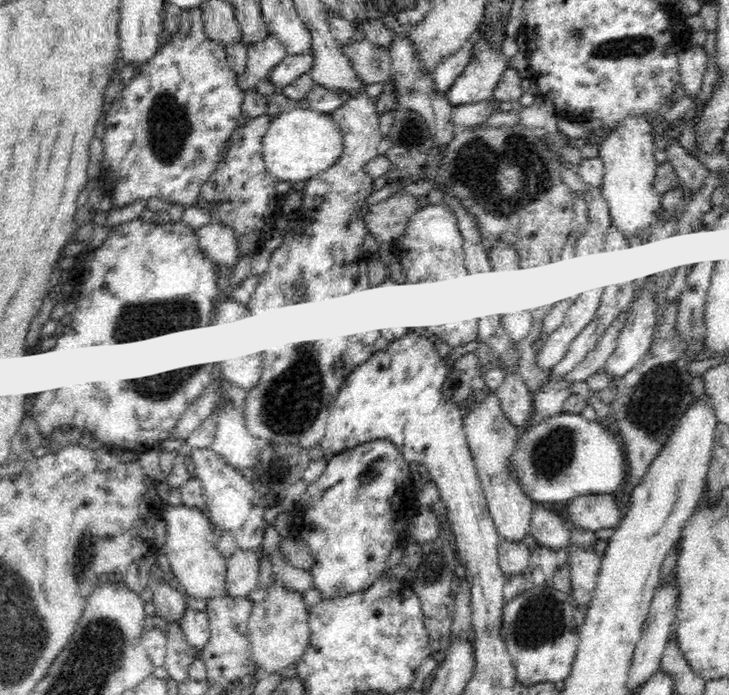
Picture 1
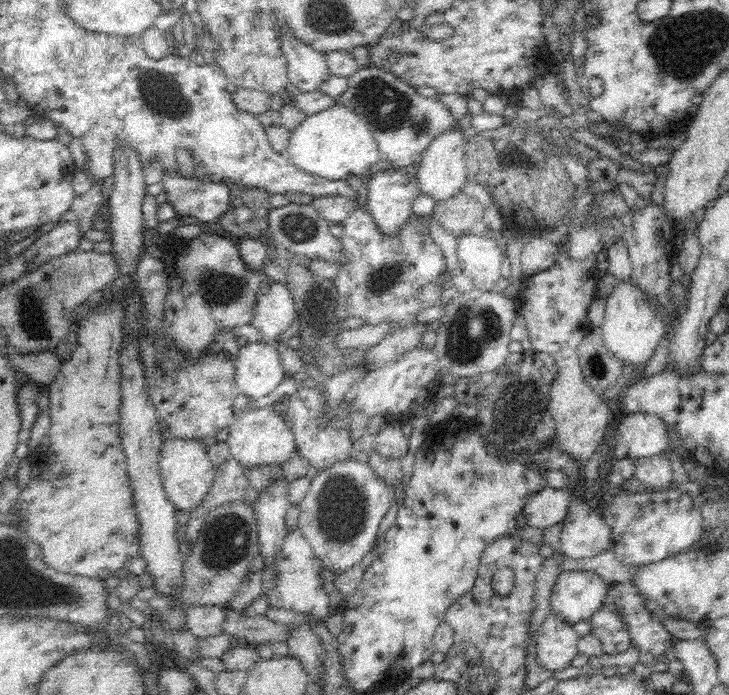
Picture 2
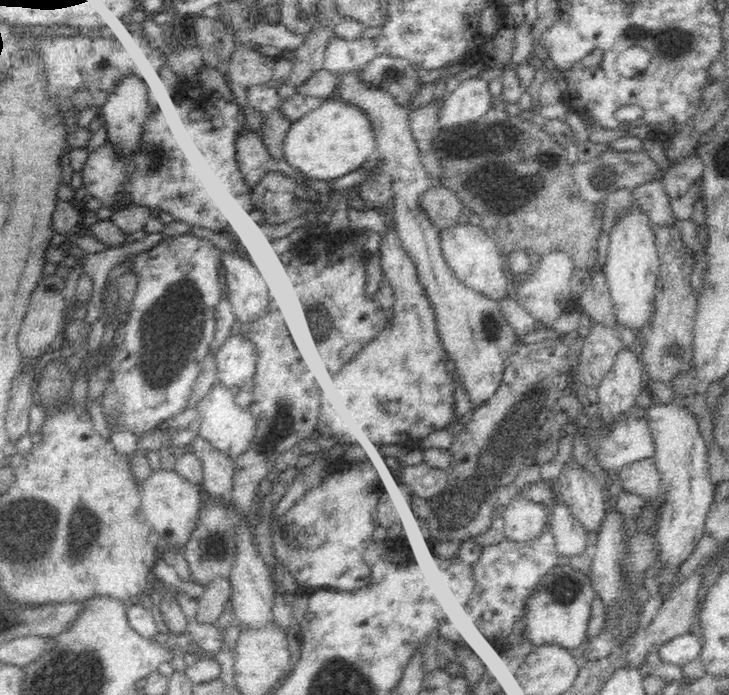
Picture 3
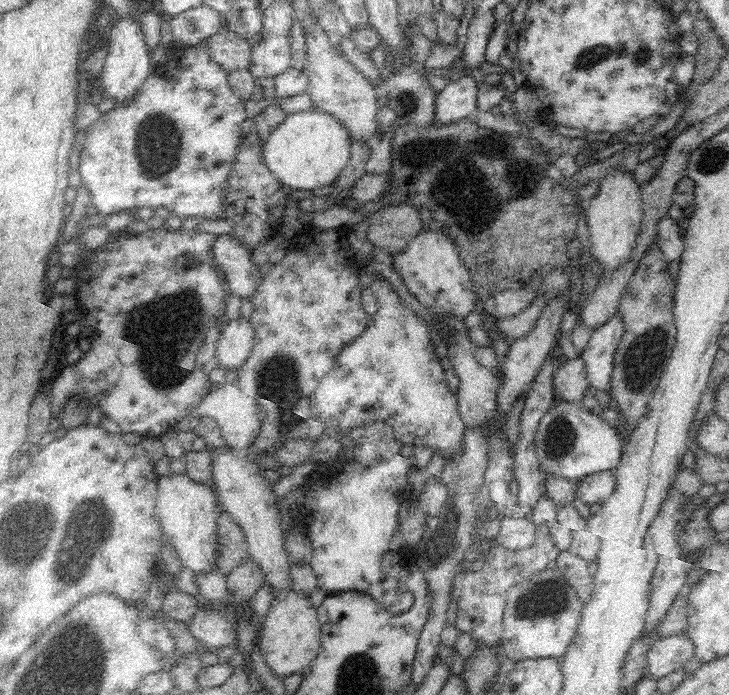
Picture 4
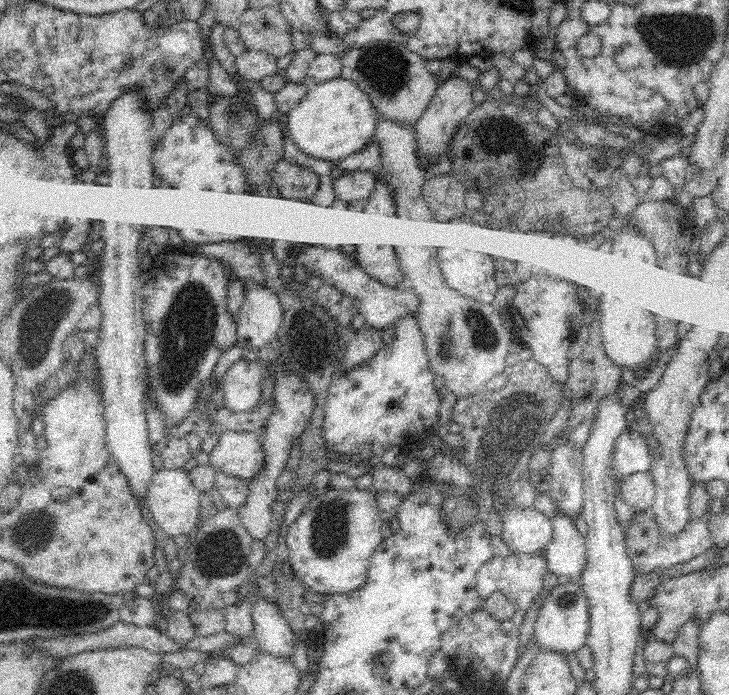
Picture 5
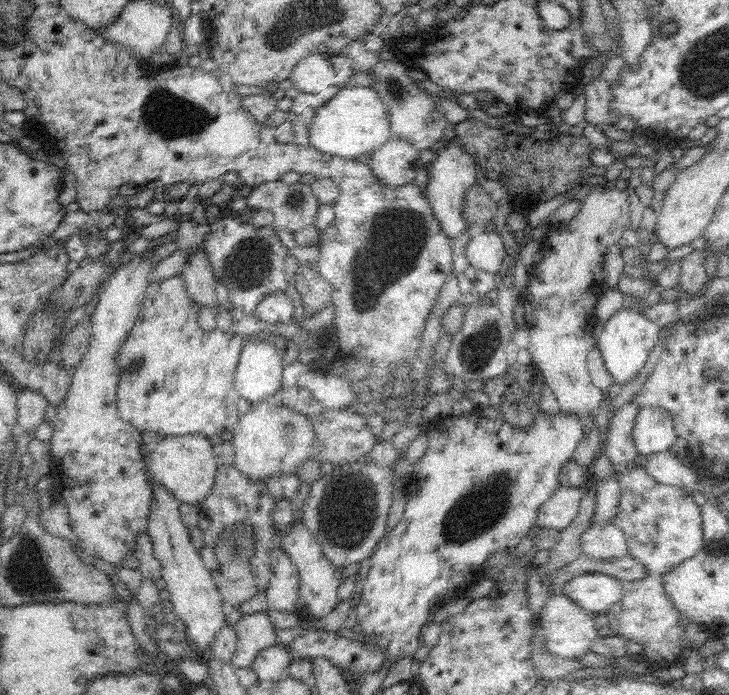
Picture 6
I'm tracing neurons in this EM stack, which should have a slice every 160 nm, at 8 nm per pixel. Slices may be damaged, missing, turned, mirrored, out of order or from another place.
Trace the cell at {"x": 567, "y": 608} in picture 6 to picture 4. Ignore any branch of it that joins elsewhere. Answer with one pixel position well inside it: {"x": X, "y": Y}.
{"x": 531, "y": 691}

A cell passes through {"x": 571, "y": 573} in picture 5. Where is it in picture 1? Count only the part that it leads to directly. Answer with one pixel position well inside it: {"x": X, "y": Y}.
{"x": 548, "y": 529}

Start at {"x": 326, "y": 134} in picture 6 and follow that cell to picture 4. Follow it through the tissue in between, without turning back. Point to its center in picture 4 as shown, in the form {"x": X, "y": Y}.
{"x": 308, "y": 150}

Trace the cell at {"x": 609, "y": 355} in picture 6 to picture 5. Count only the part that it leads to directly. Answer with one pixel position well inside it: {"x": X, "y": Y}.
{"x": 628, "y": 325}

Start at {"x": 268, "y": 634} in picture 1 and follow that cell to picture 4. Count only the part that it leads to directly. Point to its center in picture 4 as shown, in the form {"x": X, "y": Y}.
{"x": 292, "y": 636}

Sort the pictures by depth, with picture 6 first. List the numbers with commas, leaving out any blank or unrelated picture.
6, 2, 5, 3, 4, 1

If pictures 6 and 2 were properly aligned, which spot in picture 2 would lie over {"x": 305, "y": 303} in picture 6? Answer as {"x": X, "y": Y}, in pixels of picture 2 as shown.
{"x": 312, "y": 319}

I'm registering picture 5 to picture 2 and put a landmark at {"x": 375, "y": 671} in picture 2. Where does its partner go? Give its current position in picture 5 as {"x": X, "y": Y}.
{"x": 364, "y": 689}

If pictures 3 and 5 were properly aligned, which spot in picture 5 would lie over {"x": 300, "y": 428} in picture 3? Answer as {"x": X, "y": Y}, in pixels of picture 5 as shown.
{"x": 300, "y": 446}

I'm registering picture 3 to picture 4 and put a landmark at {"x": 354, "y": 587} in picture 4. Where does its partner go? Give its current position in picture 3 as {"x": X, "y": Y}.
{"x": 331, "y": 589}

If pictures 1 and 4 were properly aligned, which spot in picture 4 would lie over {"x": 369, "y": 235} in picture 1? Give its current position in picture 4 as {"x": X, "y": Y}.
{"x": 364, "y": 254}

